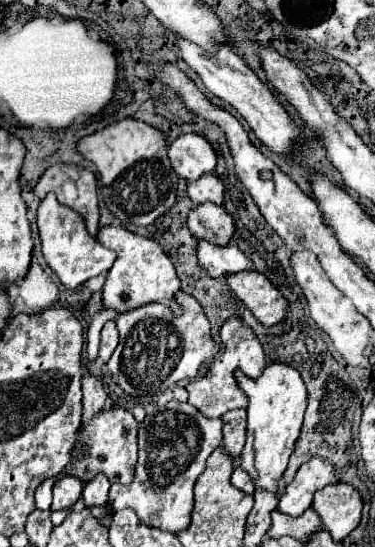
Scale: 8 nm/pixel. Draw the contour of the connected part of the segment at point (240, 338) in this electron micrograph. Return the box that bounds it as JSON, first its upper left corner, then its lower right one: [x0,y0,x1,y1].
[186,318,266,418]

